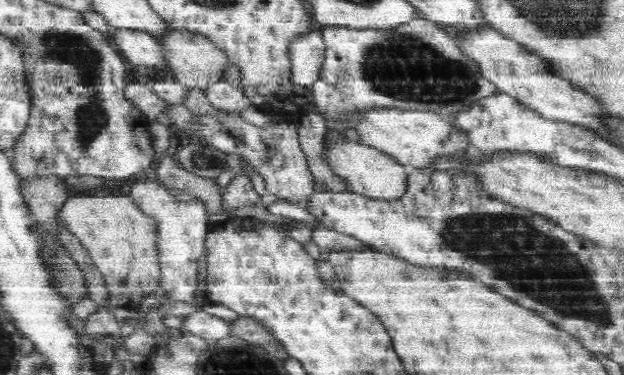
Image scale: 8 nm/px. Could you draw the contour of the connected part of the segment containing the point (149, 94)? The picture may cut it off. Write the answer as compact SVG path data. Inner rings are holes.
M133 82L126 88L127 98L132 100L150 120L159 120L171 108L172 104L161 98L147 82Z

